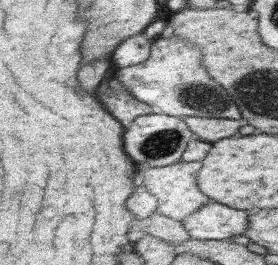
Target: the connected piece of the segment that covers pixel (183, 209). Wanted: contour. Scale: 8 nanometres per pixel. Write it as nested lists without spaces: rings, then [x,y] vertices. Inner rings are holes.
[[[204,161],[182,162],[176,165],[149,167],[141,165],[137,178],[140,183],[146,185],[158,198],[157,211],[169,218],[184,221],[188,216],[196,214],[201,208],[213,201],[203,191],[199,183],[200,171],[204,168]],[[143,173],[143,174],[142,174]]]

